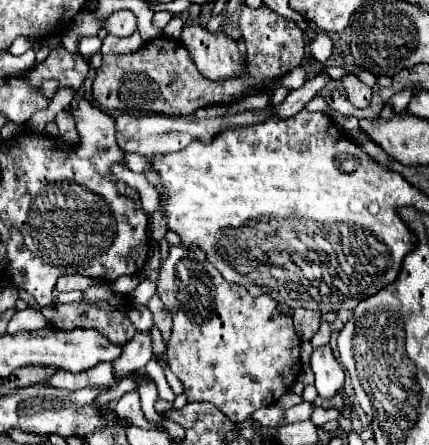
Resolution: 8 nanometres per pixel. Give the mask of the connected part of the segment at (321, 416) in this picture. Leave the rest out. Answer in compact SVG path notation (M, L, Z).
M316 408L312 414L312 422L316 426L324 426L328 420L338 420L340 412L338 410L324 410L324 408Z

